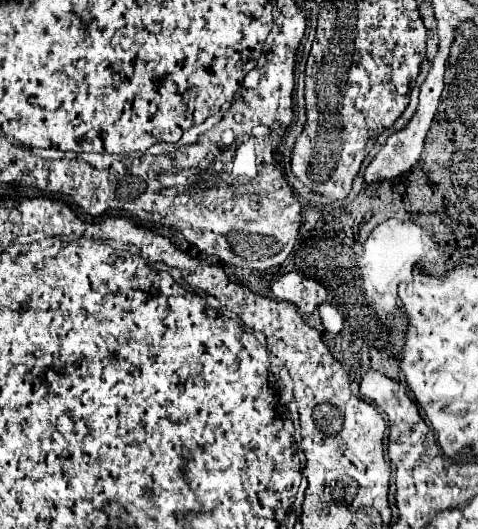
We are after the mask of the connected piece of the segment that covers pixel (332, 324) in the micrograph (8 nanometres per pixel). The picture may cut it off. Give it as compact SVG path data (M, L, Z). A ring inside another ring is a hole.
M328 303L320 305L320 317L322 317L322 325L326 331L330 333L340 333L342 327L342 315Z

